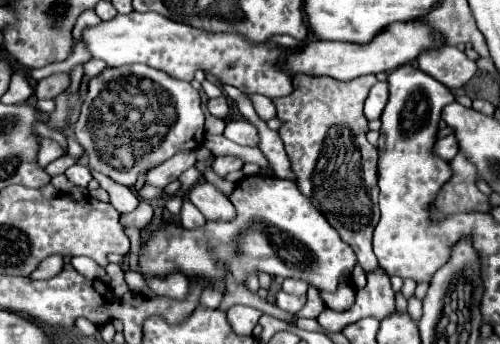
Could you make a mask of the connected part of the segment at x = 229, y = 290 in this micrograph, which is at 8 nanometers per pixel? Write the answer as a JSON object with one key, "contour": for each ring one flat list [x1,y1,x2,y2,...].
{"contour":[[229,276,227,280,225,280,225,296,223,296,223,300,221,300,221,304,219,304,219,310,229,310,231,308,231,304,245,304,245,306,253,306,253,308,257,308,257,310,261,310,261,312,265,312,265,314,271,314,271,316,275,316,275,318,279,318,279,320,283,320,283,322,289,322,291,318,293,318,293,314,287,314,287,312,283,312,281,308,277,308,277,306,273,306,273,304,269,304,267,300,261,300,257,294,253,294,245,284,237,284,237,282,233,282,235,278,233,276]]}

